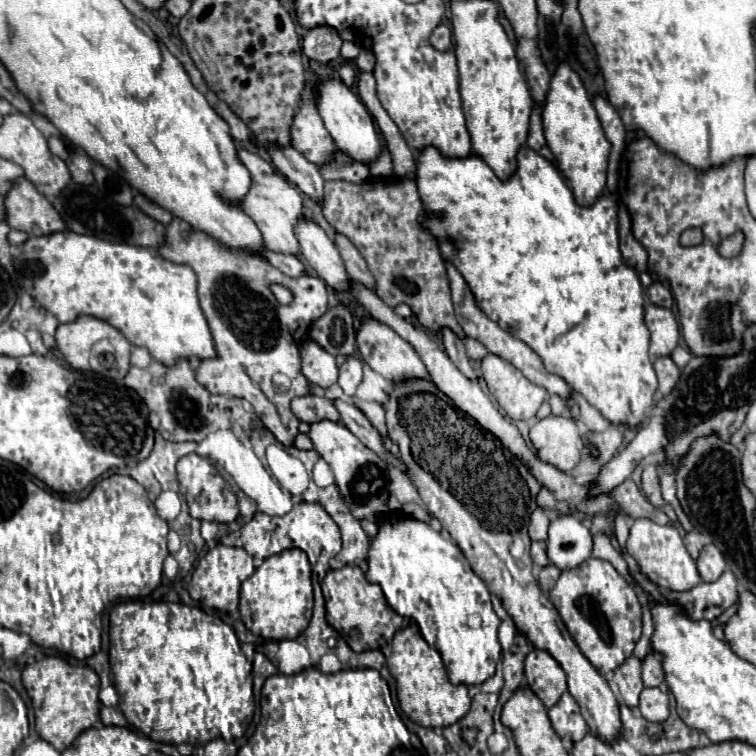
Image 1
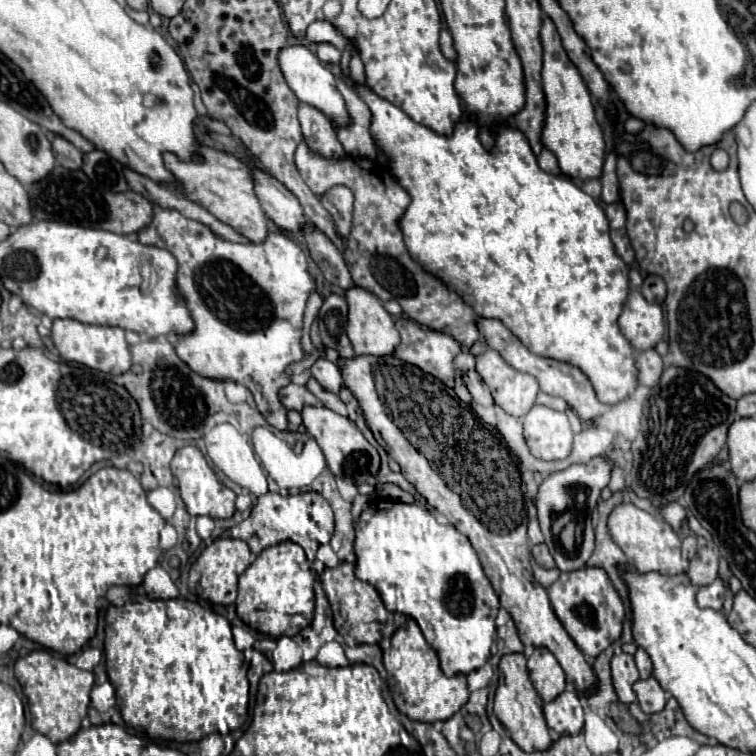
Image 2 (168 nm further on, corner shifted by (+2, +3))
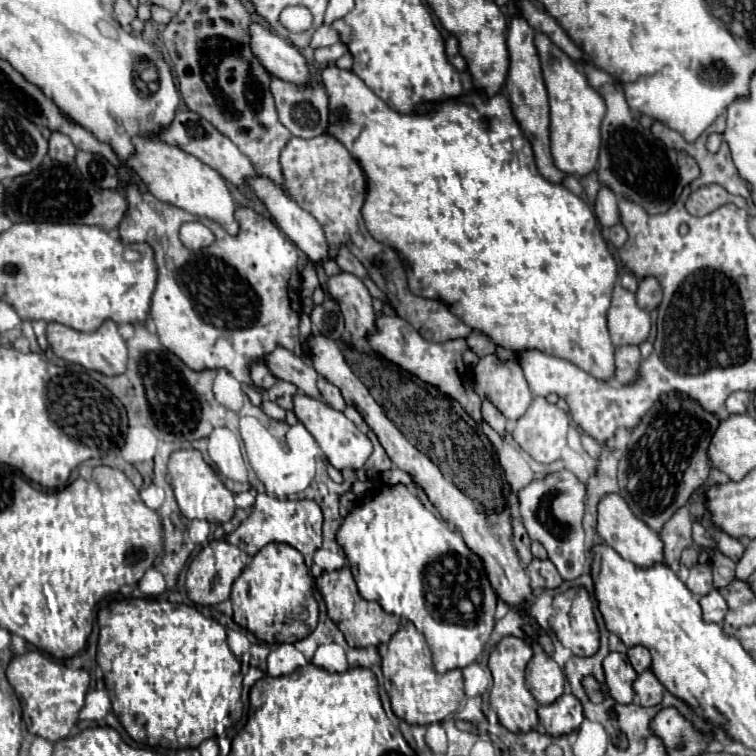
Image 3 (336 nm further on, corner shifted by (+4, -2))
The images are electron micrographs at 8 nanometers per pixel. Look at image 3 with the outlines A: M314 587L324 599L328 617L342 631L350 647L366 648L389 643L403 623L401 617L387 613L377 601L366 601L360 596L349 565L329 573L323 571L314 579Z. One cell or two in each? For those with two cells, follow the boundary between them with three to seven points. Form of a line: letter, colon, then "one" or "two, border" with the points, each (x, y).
A: one

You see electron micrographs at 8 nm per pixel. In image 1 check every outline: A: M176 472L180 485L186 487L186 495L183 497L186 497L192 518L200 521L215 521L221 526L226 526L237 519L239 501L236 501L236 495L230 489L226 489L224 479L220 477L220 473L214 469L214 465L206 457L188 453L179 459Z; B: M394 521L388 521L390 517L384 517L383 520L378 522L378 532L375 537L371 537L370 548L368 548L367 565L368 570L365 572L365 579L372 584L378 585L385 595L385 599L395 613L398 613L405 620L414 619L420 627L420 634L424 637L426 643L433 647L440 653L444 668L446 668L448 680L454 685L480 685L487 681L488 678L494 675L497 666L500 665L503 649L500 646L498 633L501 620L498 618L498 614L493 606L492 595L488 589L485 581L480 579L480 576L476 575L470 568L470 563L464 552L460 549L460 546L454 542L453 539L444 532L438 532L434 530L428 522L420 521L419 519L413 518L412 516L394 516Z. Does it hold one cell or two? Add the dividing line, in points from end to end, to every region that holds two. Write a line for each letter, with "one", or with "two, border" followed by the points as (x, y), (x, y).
A: one
B: one

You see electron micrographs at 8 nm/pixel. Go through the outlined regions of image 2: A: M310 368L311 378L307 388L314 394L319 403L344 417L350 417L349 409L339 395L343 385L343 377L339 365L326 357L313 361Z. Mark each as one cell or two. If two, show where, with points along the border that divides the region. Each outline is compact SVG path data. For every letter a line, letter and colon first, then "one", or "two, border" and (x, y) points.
A: two, border (311, 377), (324, 388), (338, 394)

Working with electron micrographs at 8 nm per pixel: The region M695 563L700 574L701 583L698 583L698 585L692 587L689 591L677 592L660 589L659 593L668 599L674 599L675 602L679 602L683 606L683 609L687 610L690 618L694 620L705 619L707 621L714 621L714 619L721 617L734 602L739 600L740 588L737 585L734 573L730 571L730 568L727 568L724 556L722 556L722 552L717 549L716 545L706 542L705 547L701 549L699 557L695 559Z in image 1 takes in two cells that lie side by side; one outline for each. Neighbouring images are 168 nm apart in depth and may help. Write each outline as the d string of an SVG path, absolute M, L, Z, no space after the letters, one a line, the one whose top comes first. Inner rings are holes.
M710 542L705 543L705 547L701 549L699 557L695 559L696 568L700 574L701 581L711 583L717 581L722 572L727 568L726 561L722 552L717 549L716 545Z
M726 568L717 581L701 581L689 591L677 592L660 589L661 595L674 599L687 610L694 620L714 621L739 600L740 588L734 573Z

